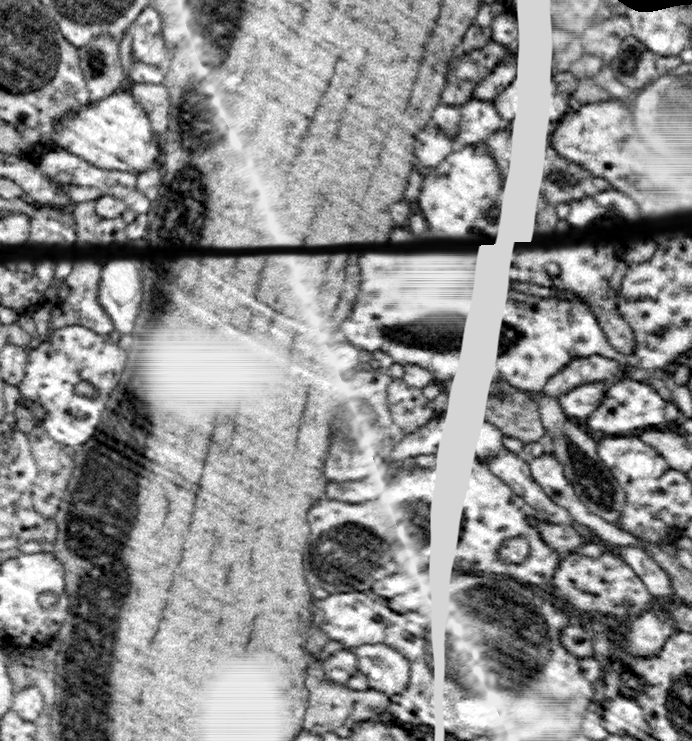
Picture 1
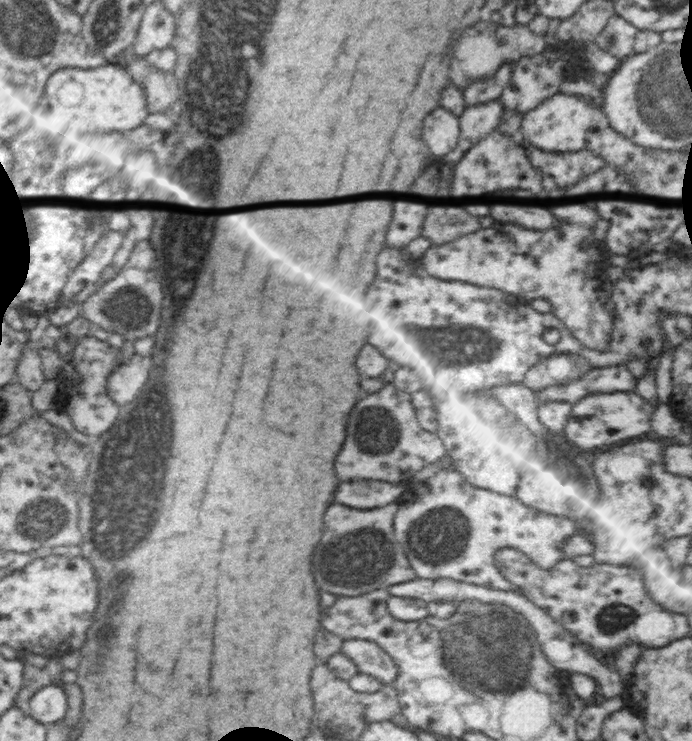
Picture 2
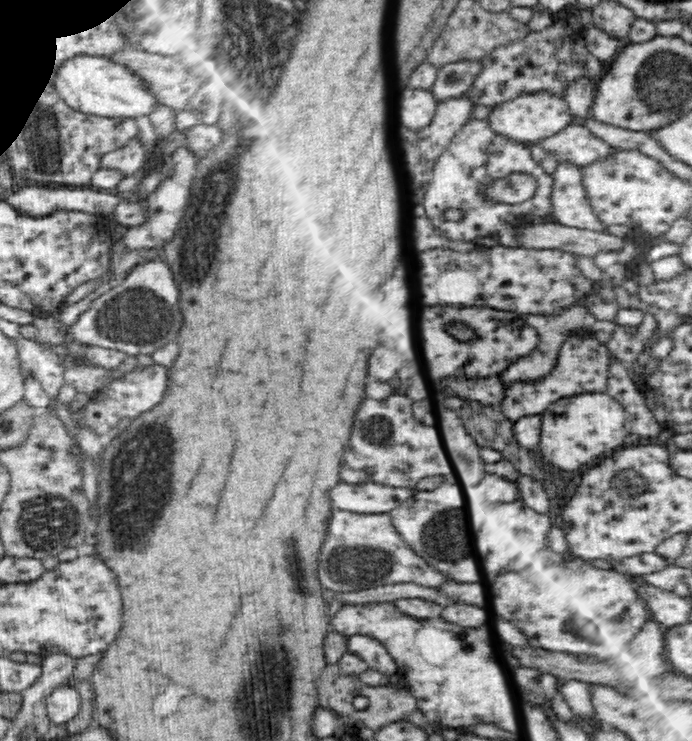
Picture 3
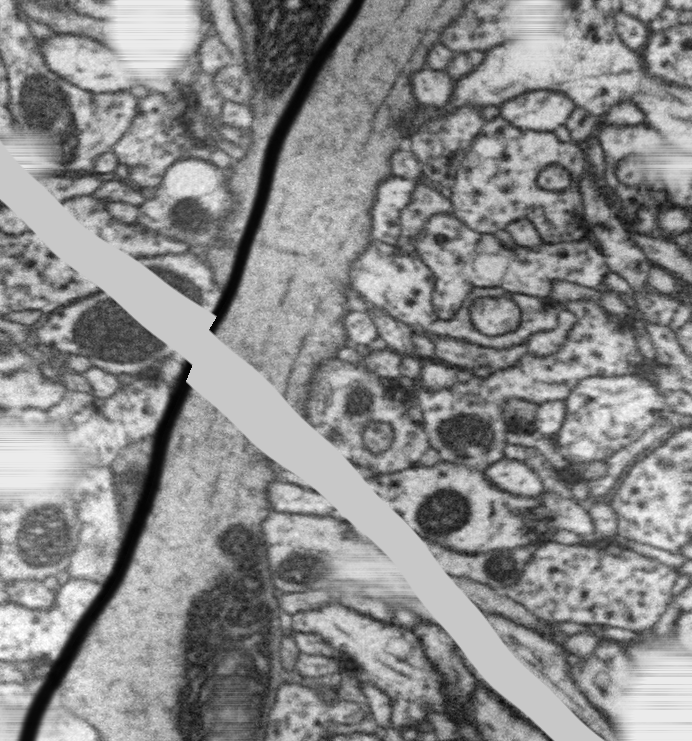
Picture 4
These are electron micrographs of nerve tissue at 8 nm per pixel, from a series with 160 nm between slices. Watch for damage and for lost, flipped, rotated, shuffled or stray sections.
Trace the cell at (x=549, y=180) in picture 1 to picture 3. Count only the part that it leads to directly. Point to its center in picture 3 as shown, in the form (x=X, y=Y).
(x=575, y=146)

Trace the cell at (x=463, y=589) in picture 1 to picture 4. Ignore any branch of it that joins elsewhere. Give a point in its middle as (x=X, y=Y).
(x=394, y=658)

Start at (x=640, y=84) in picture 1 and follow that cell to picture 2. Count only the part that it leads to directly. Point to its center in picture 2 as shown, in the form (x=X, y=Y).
(x=618, y=38)

